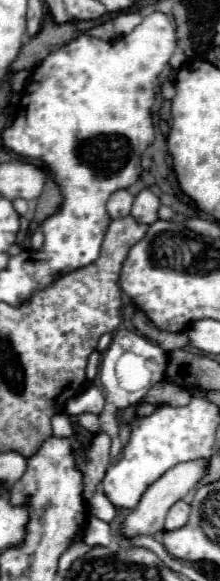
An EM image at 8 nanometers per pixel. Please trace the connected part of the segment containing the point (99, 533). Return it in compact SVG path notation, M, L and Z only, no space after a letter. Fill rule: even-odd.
M89 516L87 524L85 524L85 534L83 534L83 542L87 546L109 546L109 544L119 544L119 536L115 532L111 532L111 526L105 524L103 520Z

